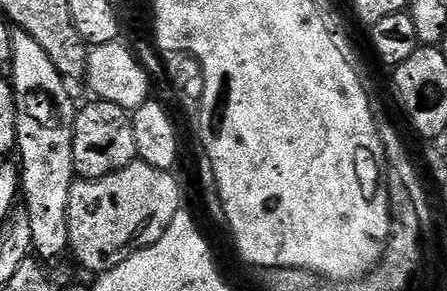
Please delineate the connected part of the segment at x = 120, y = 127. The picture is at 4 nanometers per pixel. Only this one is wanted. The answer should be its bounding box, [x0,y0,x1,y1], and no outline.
[74,98,137,180]

